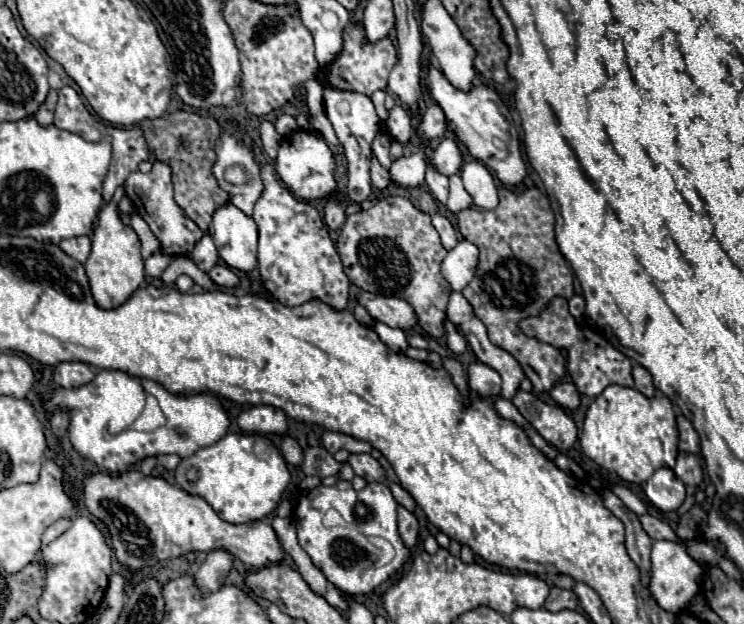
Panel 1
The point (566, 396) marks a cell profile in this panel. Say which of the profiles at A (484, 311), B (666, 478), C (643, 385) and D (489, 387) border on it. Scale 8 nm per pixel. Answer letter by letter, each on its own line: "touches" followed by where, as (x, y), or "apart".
A: touches (553, 385)
B: apart
C: apart
D: apart

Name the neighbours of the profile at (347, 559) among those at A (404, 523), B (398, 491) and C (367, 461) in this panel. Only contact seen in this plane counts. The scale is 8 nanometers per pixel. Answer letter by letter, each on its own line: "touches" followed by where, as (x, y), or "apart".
A: touches (397, 529)
B: touches (391, 493)
C: touches (377, 481)

